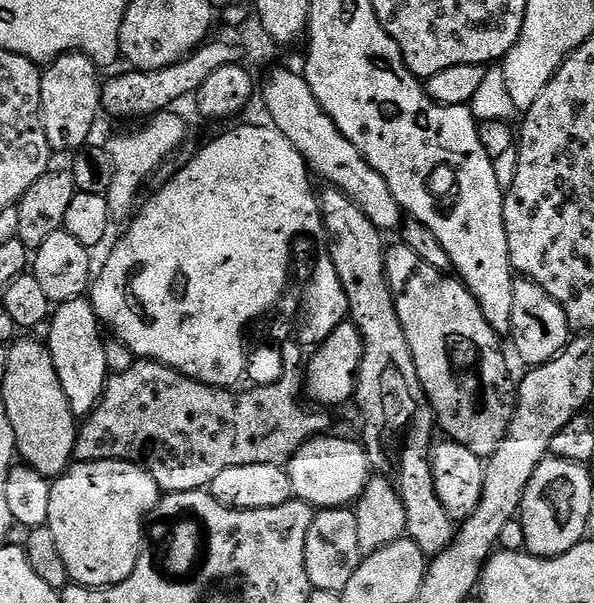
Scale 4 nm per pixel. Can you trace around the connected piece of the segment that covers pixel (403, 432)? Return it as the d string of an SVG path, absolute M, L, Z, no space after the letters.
M327 186L325 190L320 195L320 206L325 238L330 239L328 253L332 257L332 265L336 265L340 285L344 285L344 297L348 297L349 322L354 324L362 338L362 360L353 398L362 414L360 439L375 468L386 467L390 463L382 443L402 439L398 468L392 474L392 482L400 501L404 501L406 535L420 545L426 556L433 557L454 540L456 523L444 505L440 505L440 497L436 497L430 464L430 456L436 446L436 420L432 405L420 385L416 361L412 357L412 349L408 349L408 337L404 337L400 317L396 317L396 305L386 280L387 244L382 243L384 233L372 225L372 221L368 221L363 211L356 209L356 204L348 201L340 189Z

